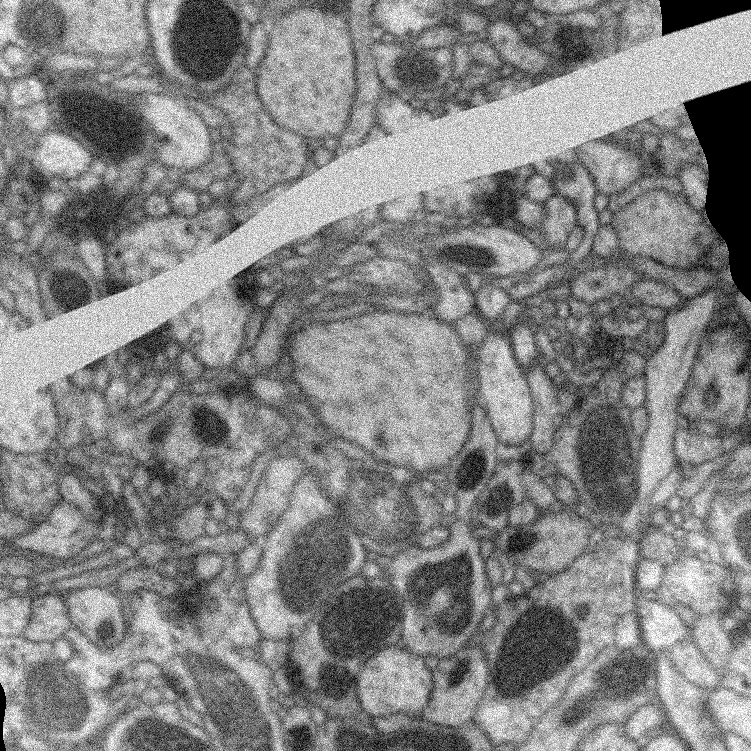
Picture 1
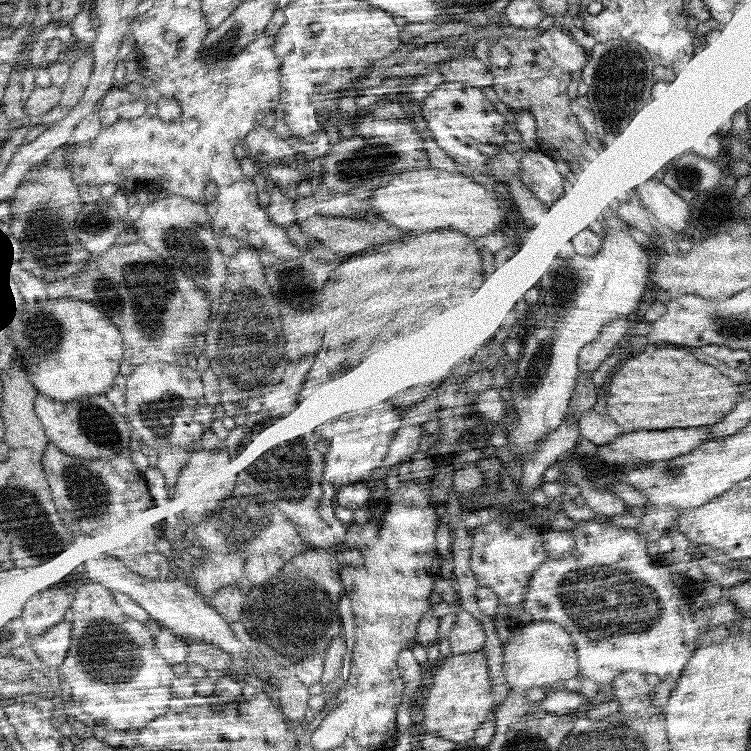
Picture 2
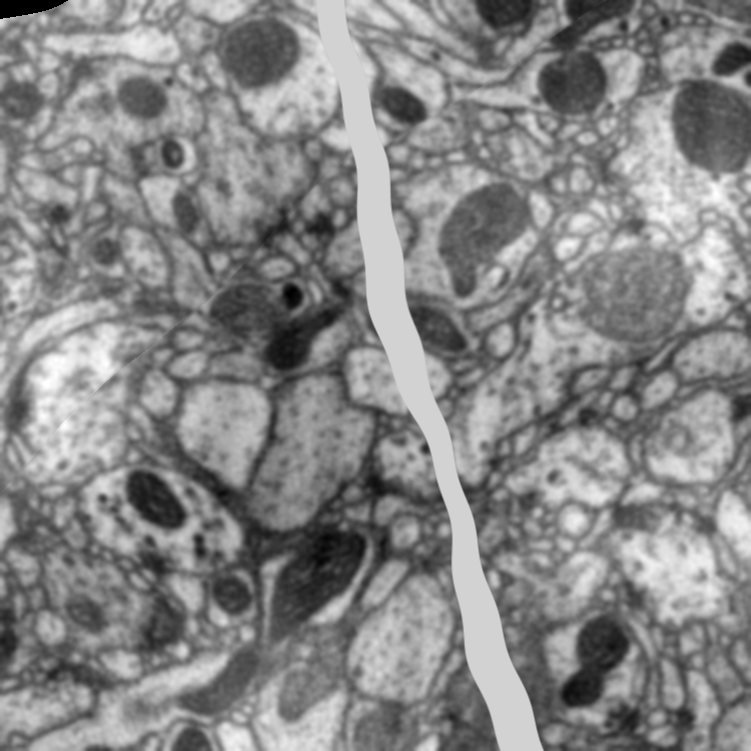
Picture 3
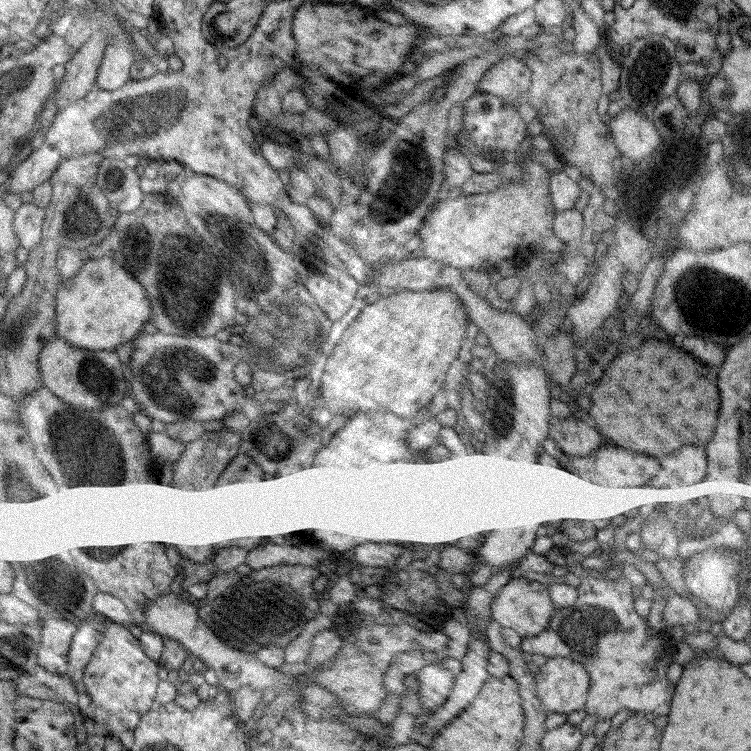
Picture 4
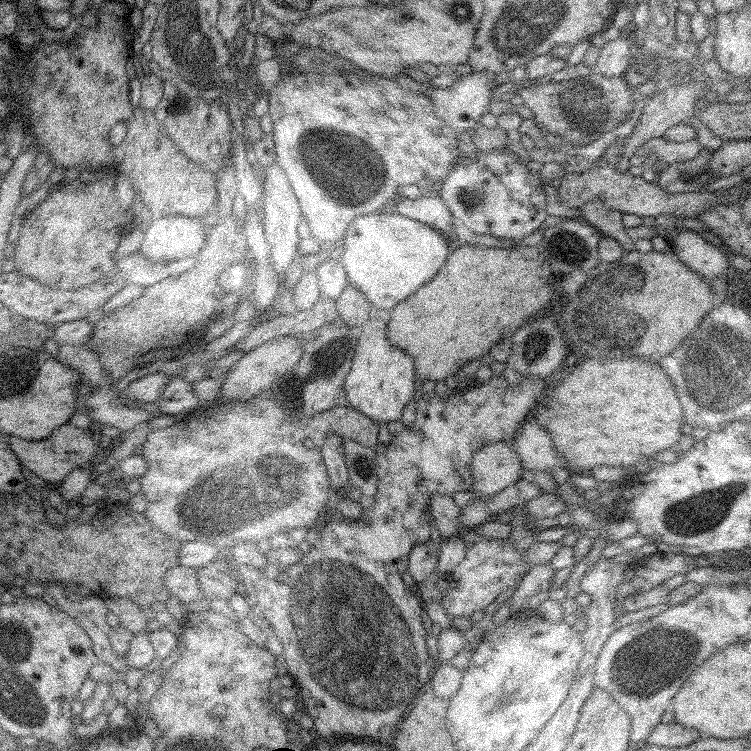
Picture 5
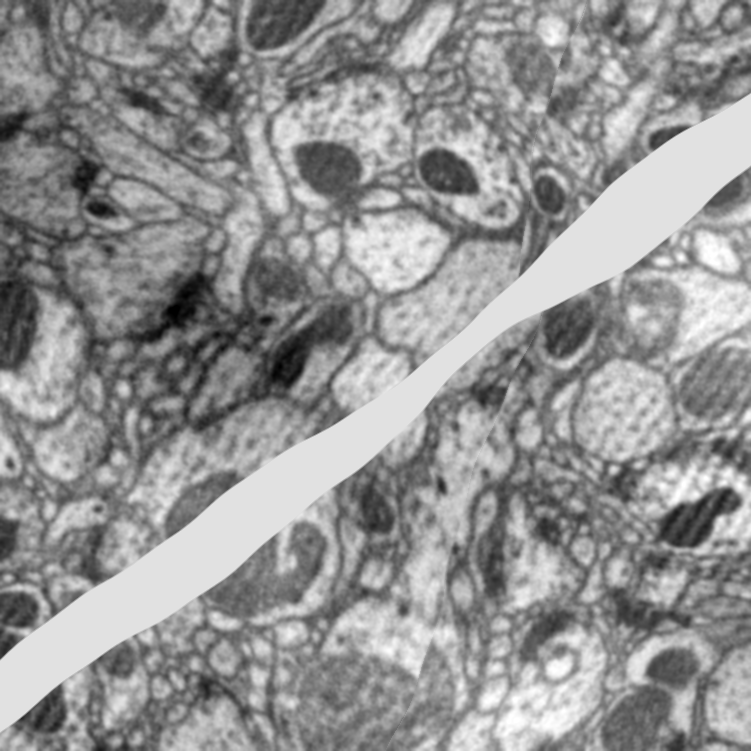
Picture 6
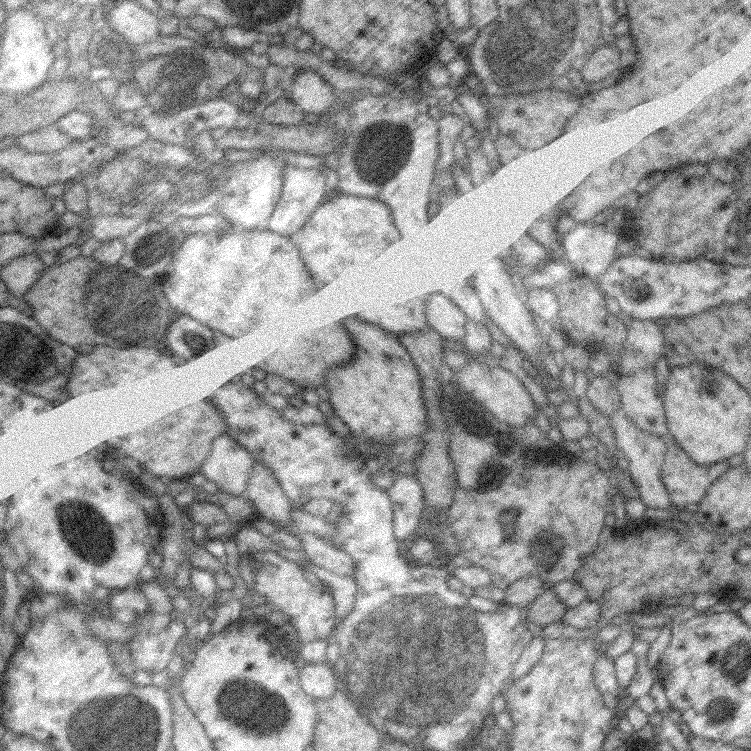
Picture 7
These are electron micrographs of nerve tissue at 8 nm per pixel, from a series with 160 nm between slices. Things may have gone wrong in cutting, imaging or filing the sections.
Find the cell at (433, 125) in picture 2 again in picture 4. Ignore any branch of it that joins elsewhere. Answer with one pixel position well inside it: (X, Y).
(497, 127)

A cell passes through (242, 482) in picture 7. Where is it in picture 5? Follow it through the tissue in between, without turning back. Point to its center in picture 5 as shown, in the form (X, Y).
(537, 451)

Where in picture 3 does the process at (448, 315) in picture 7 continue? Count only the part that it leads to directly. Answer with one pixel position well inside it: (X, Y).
(188, 366)

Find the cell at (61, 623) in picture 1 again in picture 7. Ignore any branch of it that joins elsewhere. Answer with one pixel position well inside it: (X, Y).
(483, 9)

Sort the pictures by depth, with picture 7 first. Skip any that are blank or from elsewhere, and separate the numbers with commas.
7, 5, 6, 3, 2, 4, 1

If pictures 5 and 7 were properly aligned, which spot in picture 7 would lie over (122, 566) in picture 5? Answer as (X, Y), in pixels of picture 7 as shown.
(627, 587)

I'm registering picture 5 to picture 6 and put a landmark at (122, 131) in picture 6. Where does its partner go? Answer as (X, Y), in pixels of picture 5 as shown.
(167, 147)

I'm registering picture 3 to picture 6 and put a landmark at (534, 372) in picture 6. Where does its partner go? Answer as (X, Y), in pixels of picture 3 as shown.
(375, 524)

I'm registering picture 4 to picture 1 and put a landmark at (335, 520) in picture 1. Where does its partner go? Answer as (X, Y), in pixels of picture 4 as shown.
(283, 303)

